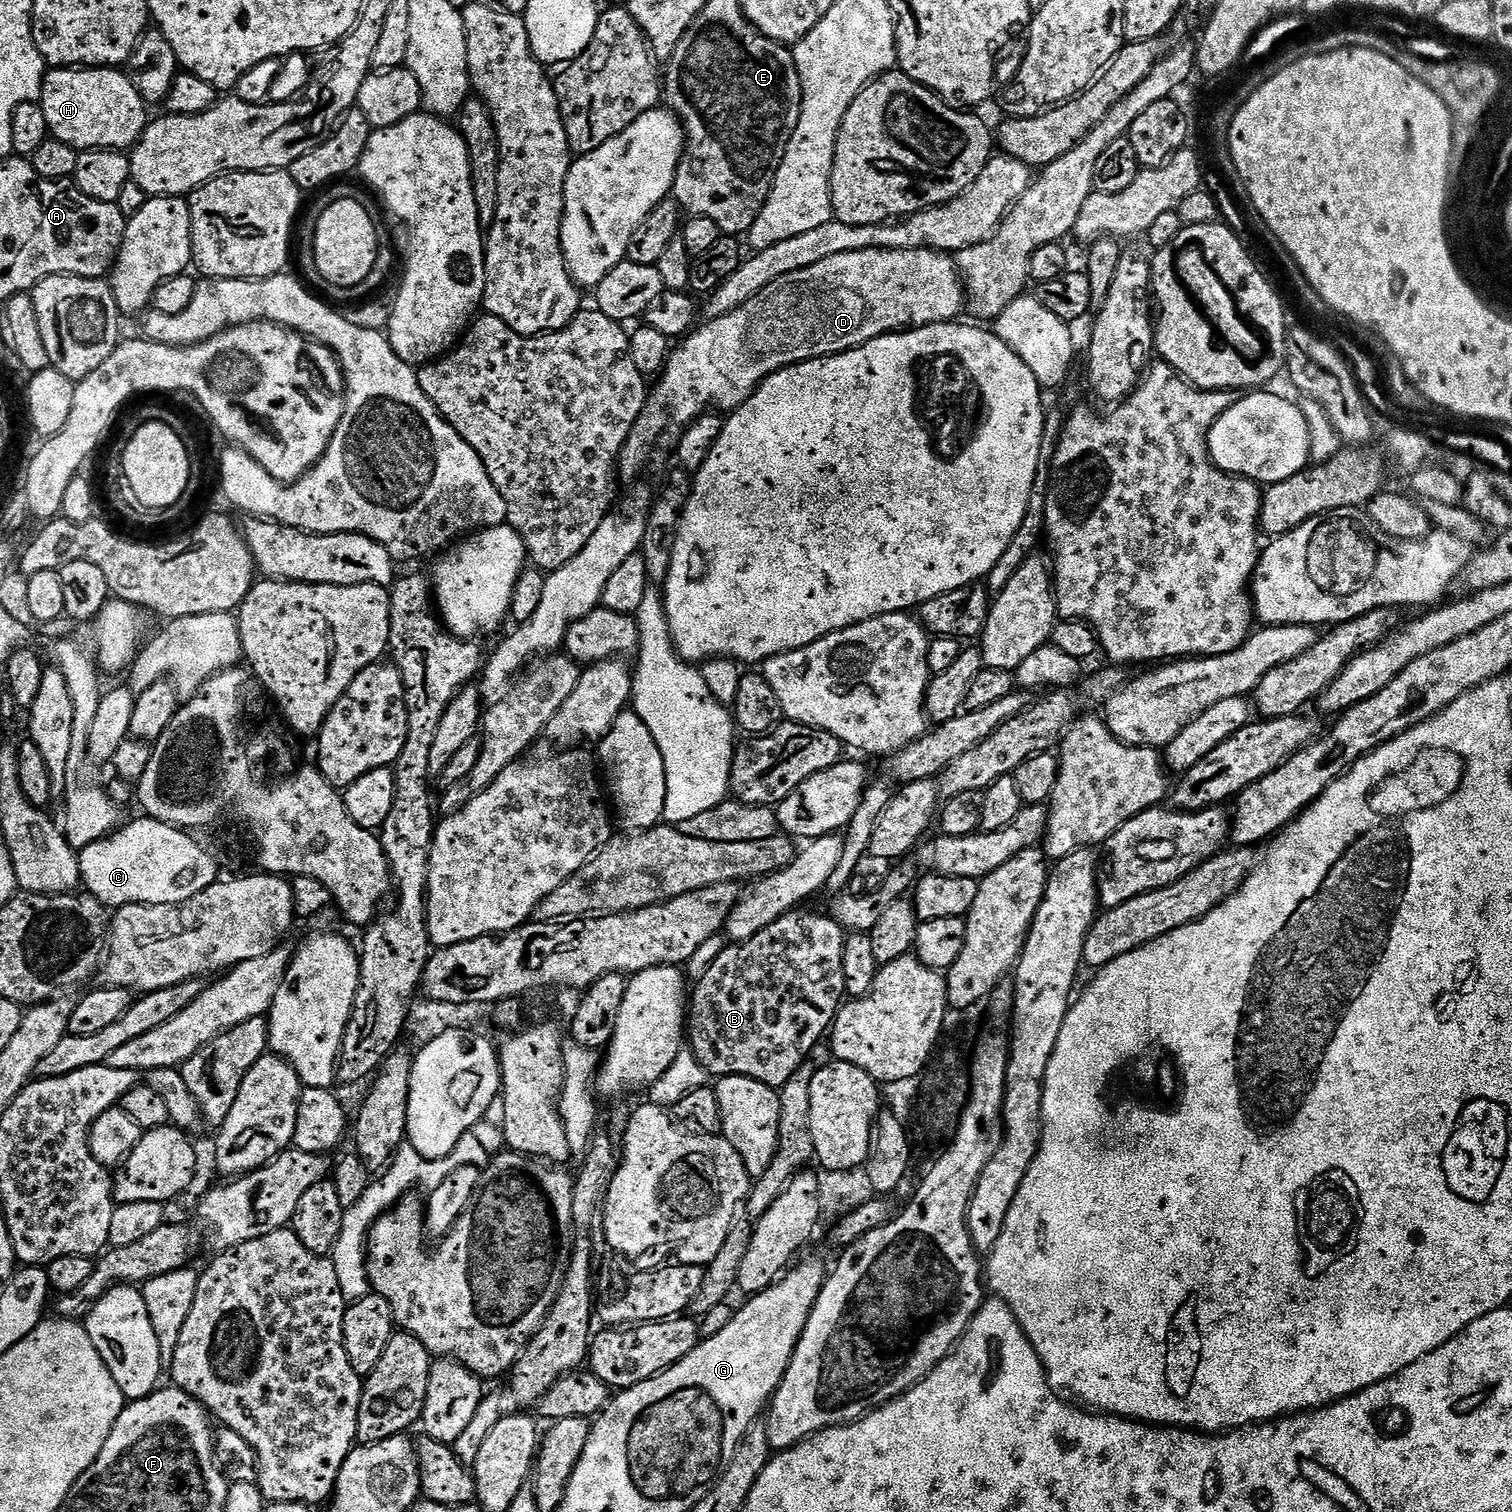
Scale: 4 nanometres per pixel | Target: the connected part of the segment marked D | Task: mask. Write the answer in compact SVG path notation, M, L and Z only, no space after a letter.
M867 248L866 250L854 250L850 254L834 254L834 258L822 258L822 262L814 262L814 266L806 266L802 270L794 270L790 274L786 274L782 278L778 278L774 282L770 282L770 286L766 286L766 290L762 290L758 294L754 294L754 298L750 298L750 302L746 302L742 306L738 306L734 310L730 310L721 316L714 316L706 320L706 324L688 333L683 339L684 348L677 347L675 351L668 357L668 364L664 367L662 375L655 381L654 387L651 389L648 401L644 404L642 414L638 418L638 422L634 426L634 430L630 434L630 438L624 443L624 449L620 455L618 472L621 477L624 476L628 480L632 480L644 467L648 464L648 444L652 444L656 440L656 436L660 436L668 427L671 426L672 420L679 426L687 426L693 420L697 420L700 416L705 415L709 411L719 410L724 414L731 414L740 408L748 401L748 399L756 393L756 387L766 379L770 374L774 374L778 370L788 368L792 364L801 364L807 360L823 360L826 356L836 356L839 352L848 352L851 348L861 348L866 342L870 342L874 338L884 336L887 332L898 332L910 328L921 328L927 324L946 324L948 320L957 319L966 308L966 285L960 275L960 269L956 267L955 259L951 255L933 252L931 248L919 248L918 250L898 250L897 248Z

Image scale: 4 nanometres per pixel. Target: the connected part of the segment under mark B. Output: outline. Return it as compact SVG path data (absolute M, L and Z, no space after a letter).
M793 910L791 912L786 913L784 916L780 916L771 924L770 926L766 926L763 930L761 930L758 934L754 934L748 940L743 942L733 943L731 946L725 946L722 950L722 954L718 954L718 958L714 958L714 962L705 972L703 972L700 977L695 981L694 987L690 992L690 1003L686 1008L686 1040L690 1045L690 1050L695 1056L698 1058L698 1062L703 1068L708 1072L709 1077L719 1078L722 1076L745 1076L746 1078L754 1078L758 1082L762 1082L766 1086L770 1086L771 1088L779 1090L780 1087L786 1082L790 1082L790 1074L794 1074L794 1070L798 1070L800 1067L806 1063L809 1059L808 1056L812 1051L816 1048L816 1043L819 1042L820 1039L825 1039L826 1033L831 1029L833 1020L836 1019L836 1014L840 1010L840 1005L845 1003L846 993L844 991L844 971L842 970L842 950L844 949L844 937L846 935L845 929L841 928L839 922L836 921L836 917L831 914L825 914L823 916L820 912L800 912L804 910Z

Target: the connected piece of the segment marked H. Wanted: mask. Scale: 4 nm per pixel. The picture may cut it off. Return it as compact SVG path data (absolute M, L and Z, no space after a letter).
M52 68L45 75L38 103L42 114L46 114L46 126L51 139L66 142L71 148L77 150L85 148L131 149L150 123L149 109L138 94L138 90L134 90L132 80L123 71L114 68Z

